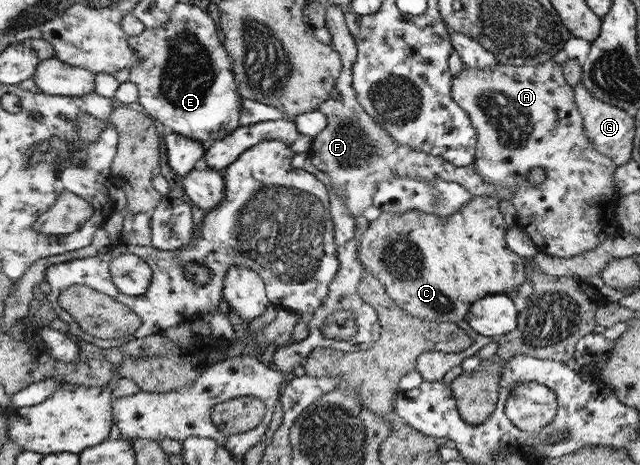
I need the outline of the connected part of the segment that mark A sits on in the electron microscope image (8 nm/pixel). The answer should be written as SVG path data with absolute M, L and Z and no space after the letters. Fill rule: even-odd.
M549 60L539 65L519 66L495 64L492 68L487 69L475 69L465 66L459 75L452 76L452 97L456 100L457 105L460 105L461 109L464 109L468 113L468 116L472 120L472 125L476 128L477 135L479 135L479 140L476 145L476 156L472 166L485 183L501 185L501 187L511 189L511 193L513 193L511 201L515 210L517 210L518 216L516 225L532 239L539 252L551 257L567 259L596 248L602 241L624 234L621 226L619 226L616 213L616 207L620 199L617 196L617 186L613 182L613 175L617 171L617 166L613 164L613 160L601 154L600 151L597 151L593 146L592 140L587 136L587 131L584 129L583 115L580 113L579 106L576 104L574 88L565 81L562 64L557 63L555 60ZM541 167L547 173L547 180L533 186L529 182L529 173L533 169L539 169Z

